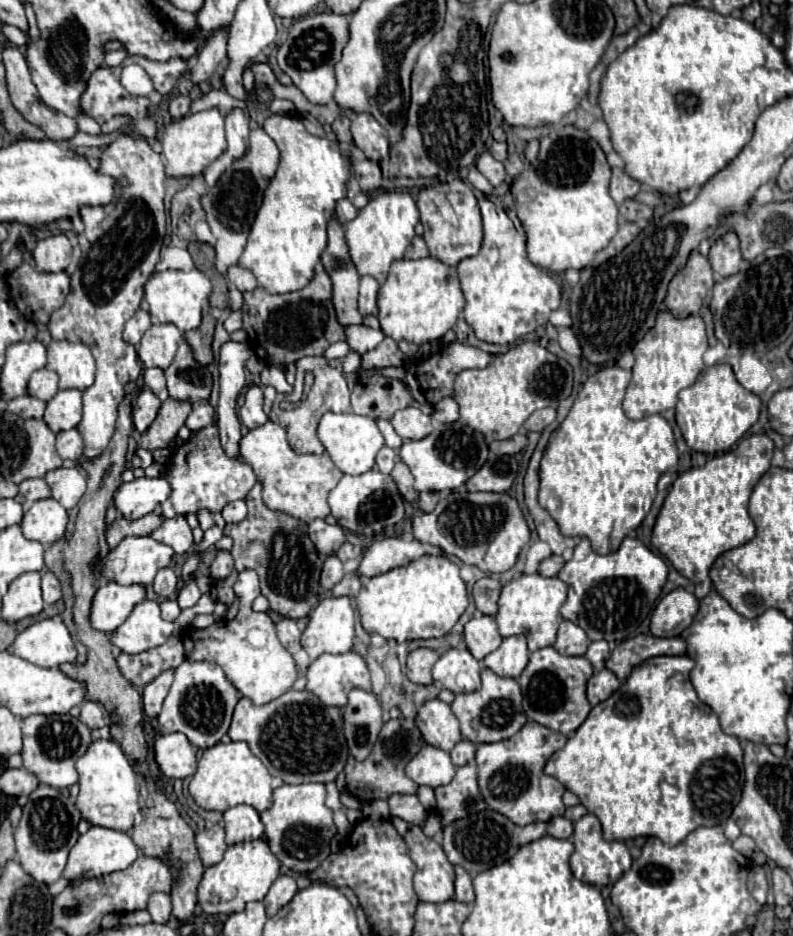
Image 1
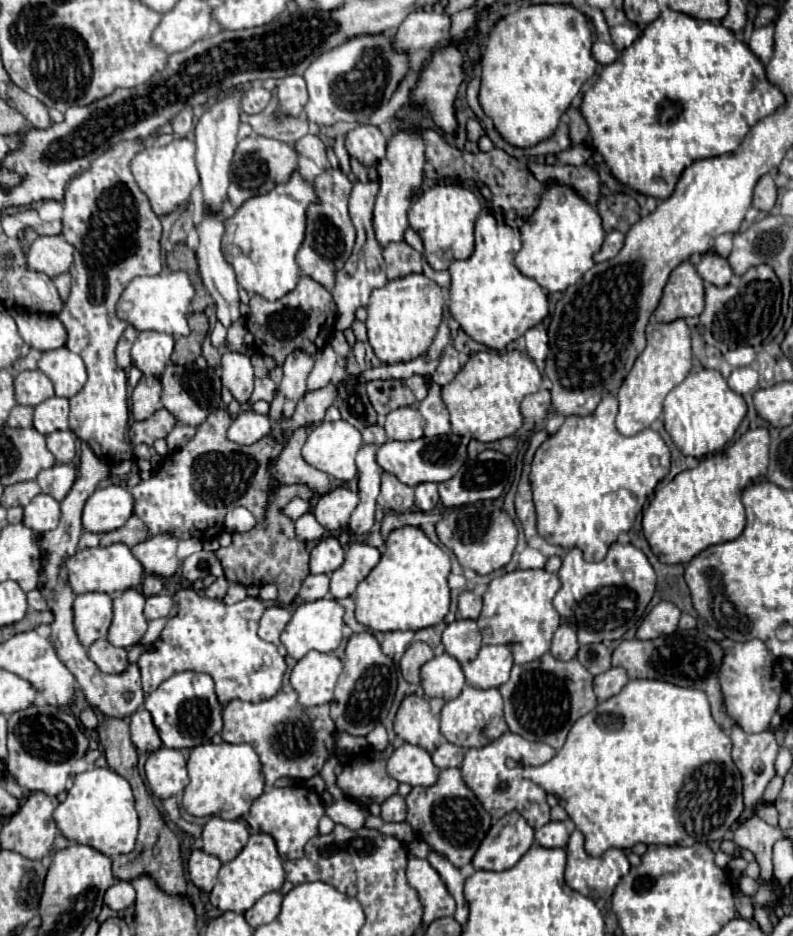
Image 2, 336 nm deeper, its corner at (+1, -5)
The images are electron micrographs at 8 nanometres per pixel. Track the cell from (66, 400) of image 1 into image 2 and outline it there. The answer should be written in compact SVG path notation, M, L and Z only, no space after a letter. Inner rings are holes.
M52 396L34 408L34 428L40 434L68 430L68 414L70 414L68 400Z

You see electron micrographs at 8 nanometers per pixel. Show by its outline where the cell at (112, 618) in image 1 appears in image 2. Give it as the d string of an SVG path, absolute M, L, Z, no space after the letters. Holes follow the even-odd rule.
M88 592L80 594L74 602L74 626L80 642L84 646L92 646L96 640L106 638L112 616L114 602L108 594Z

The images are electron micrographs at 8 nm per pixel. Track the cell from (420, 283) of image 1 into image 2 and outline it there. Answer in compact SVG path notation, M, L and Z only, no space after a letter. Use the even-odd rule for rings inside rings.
M408 274L390 280L384 288L376 288L370 294L368 304L368 342L380 362L408 362L422 356L430 342L436 338L438 326L442 324L446 310L446 300L442 288L426 278L424 274Z

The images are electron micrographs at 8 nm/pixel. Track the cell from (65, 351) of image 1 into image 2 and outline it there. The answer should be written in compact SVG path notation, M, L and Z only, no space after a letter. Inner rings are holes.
M66 346L44 352L38 368L52 380L56 396L72 398L86 384L86 364Z

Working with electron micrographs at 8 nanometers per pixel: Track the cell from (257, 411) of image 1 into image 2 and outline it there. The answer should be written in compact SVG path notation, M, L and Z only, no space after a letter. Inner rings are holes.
M226 352L222 356L220 378L240 404L246 404L250 400L252 388L254 388L254 372L252 372L252 364L248 356L238 352Z

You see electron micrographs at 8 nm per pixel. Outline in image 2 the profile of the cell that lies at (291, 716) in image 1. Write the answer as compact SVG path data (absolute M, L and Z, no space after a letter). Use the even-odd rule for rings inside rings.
M278 692L270 700L252 704L242 700L232 700L224 708L224 742L240 744L248 742L256 750L262 762L262 772L266 776L266 786L274 786L274 782L282 776L308 780L320 774L322 766L334 756L338 730L330 718L330 706L302 706L298 702L296 692Z

